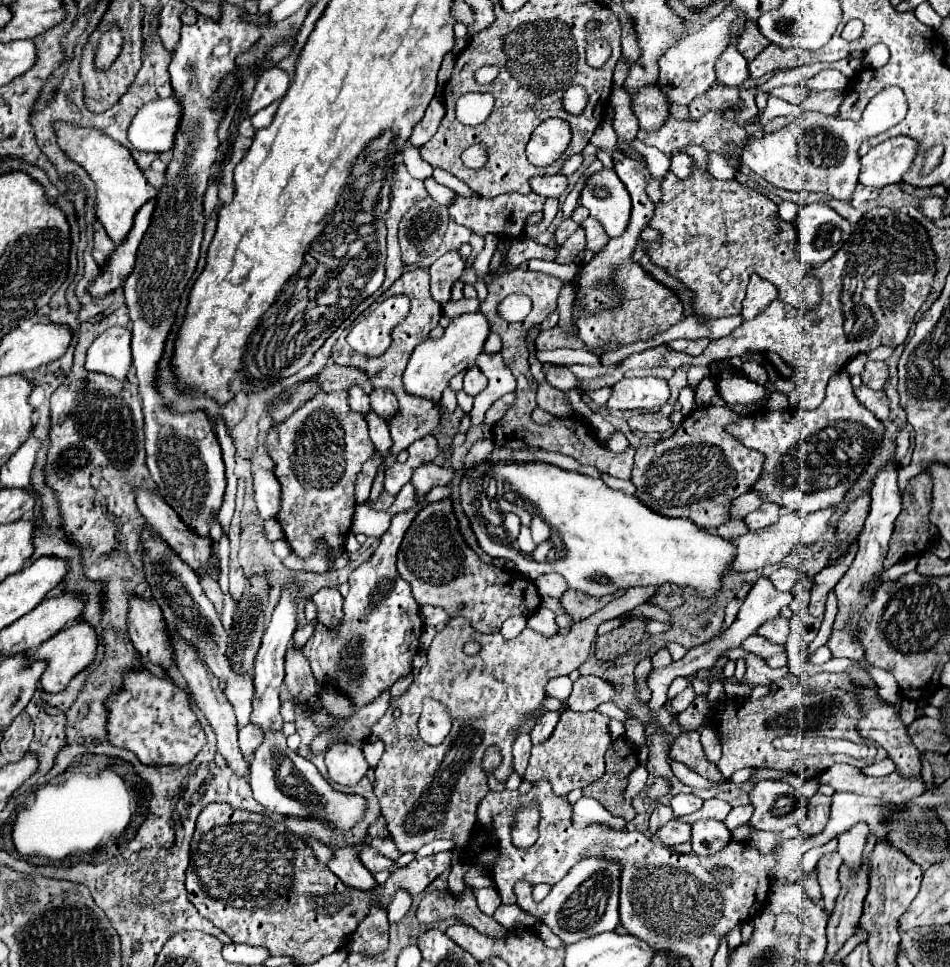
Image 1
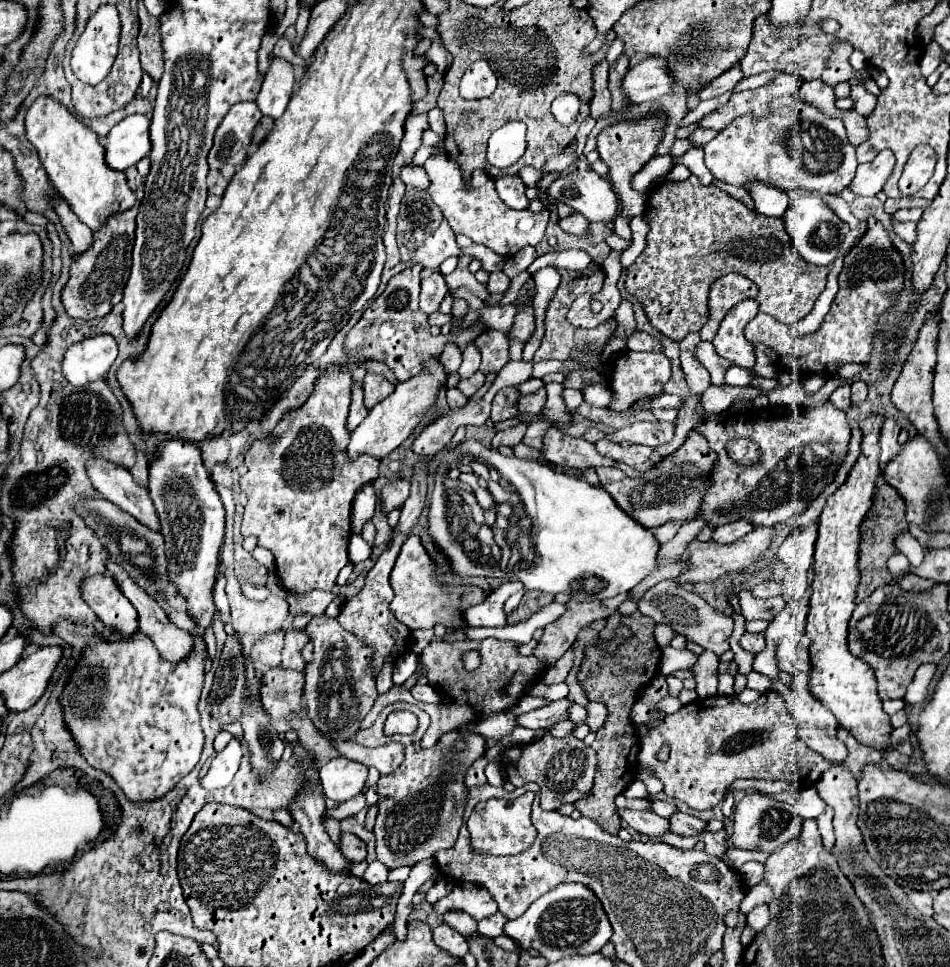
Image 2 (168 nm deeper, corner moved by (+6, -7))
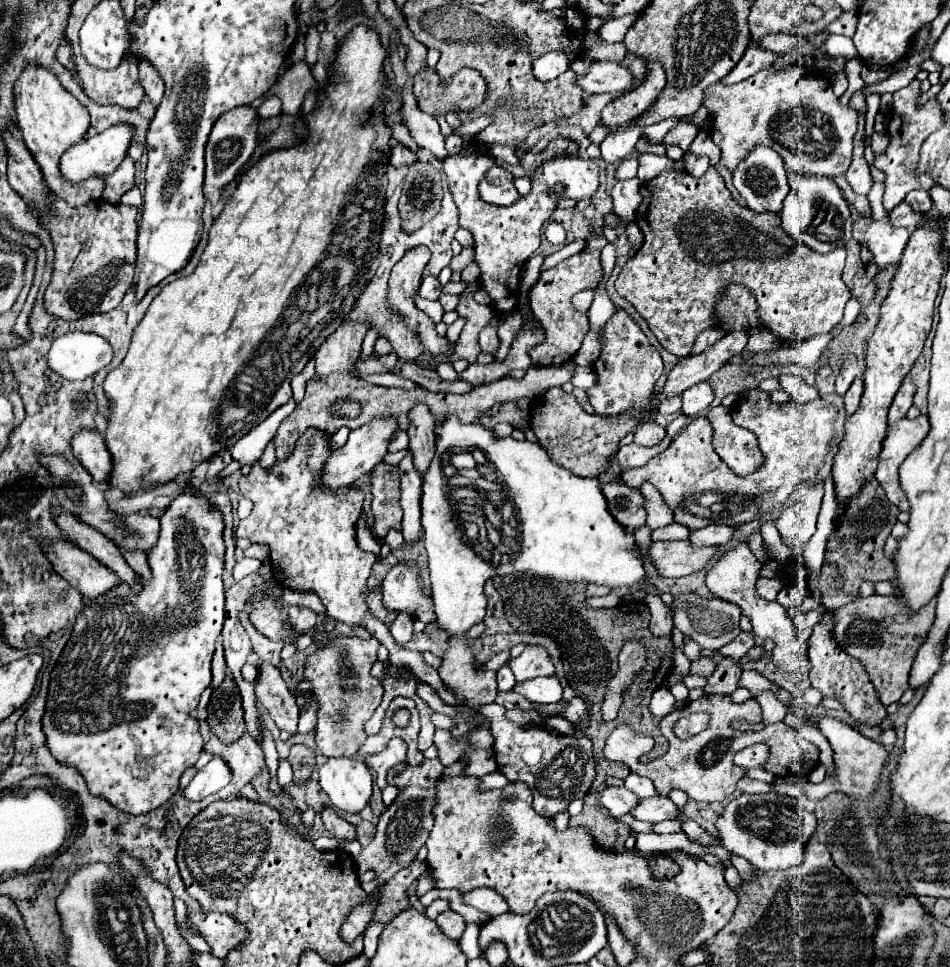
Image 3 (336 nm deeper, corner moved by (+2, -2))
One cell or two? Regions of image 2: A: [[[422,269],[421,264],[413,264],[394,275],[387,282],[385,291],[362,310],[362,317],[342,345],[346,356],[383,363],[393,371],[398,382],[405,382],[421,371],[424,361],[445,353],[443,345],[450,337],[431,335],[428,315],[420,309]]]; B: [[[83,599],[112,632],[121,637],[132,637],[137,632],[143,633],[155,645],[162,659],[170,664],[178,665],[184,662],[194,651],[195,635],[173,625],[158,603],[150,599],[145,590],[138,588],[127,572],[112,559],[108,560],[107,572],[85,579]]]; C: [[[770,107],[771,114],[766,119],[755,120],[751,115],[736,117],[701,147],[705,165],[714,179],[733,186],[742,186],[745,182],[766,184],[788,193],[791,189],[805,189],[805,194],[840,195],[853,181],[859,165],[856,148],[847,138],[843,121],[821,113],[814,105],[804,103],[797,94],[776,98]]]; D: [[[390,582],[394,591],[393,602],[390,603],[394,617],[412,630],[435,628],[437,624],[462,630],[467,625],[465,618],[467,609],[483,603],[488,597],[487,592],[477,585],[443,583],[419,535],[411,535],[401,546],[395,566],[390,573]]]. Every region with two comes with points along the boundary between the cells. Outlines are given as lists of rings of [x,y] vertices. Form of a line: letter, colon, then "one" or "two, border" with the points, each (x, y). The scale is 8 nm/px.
A: one
B: two, border (106, 572), (118, 583), (122, 594), (136, 610), (139, 631)
C: one
D: one

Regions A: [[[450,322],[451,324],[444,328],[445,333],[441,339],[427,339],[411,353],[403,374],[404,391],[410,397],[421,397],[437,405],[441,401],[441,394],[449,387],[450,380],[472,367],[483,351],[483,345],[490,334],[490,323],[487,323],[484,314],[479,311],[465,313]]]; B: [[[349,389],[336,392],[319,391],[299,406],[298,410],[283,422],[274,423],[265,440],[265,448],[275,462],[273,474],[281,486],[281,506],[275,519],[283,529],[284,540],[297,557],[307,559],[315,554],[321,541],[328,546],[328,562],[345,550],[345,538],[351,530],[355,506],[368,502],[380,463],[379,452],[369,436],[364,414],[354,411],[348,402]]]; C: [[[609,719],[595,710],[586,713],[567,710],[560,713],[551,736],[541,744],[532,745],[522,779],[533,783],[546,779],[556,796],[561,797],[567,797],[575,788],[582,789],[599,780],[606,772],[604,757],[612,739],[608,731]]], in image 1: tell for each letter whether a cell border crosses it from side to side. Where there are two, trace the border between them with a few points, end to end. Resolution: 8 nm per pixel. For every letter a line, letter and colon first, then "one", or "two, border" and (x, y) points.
A: one
B: two, border (375, 450), (373, 455), (361, 467), (354, 480), (354, 498), (356, 502)
C: one

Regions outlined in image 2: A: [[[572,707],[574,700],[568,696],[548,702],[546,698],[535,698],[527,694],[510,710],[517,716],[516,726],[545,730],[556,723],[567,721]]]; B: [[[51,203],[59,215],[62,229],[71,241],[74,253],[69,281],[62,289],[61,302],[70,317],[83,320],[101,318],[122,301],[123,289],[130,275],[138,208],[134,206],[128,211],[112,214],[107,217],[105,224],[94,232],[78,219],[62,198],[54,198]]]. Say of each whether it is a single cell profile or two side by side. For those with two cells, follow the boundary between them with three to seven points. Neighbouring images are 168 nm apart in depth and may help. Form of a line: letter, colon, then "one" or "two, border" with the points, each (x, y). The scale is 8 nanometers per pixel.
A: two, border (548, 704), (538, 706), (517, 716)
B: two, border (94, 232), (92, 234), (92, 244), (88, 249), (74, 256)

